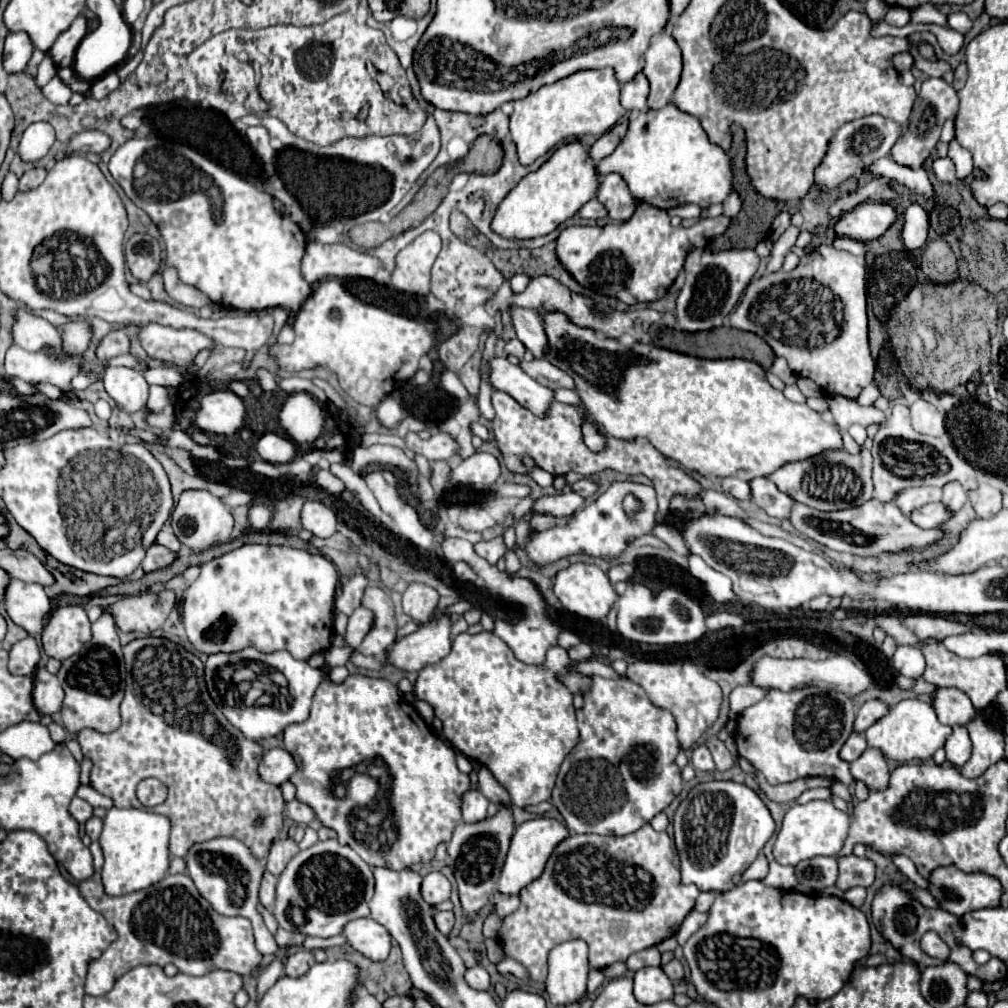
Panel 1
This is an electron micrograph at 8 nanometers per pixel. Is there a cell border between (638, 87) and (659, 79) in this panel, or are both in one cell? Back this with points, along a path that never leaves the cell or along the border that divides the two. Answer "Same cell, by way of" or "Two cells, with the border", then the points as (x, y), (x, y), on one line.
Two cells, with the border (642, 72), (646, 76), (646, 79), (648, 79), (650, 84), (649, 95), (647, 98), (647, 108)

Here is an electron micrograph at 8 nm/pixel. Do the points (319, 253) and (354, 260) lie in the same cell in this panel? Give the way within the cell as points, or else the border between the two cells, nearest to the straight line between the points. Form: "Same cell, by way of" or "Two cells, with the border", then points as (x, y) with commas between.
Same cell, by way of (336, 257)

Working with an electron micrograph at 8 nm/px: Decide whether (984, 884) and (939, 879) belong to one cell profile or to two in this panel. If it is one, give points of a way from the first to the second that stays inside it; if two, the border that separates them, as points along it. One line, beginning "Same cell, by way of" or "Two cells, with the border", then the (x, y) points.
Same cell, by way of (962, 880)

